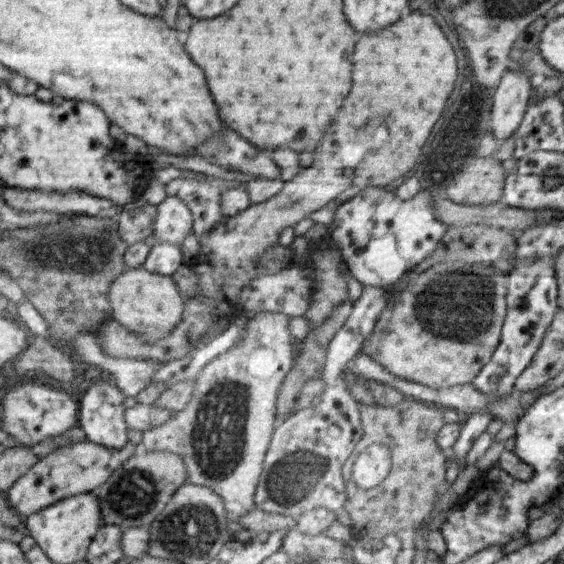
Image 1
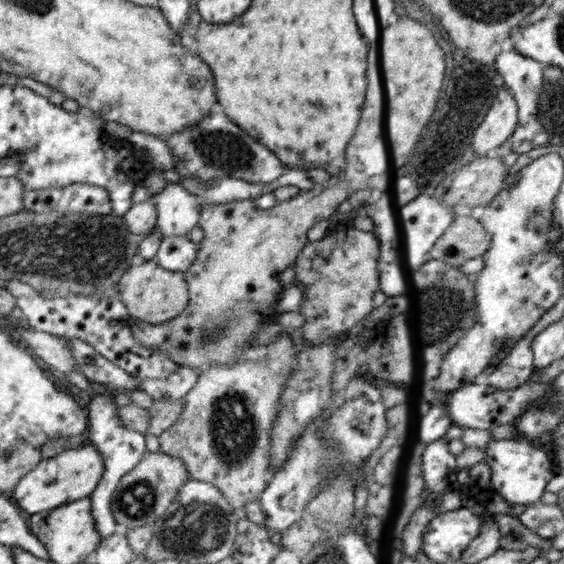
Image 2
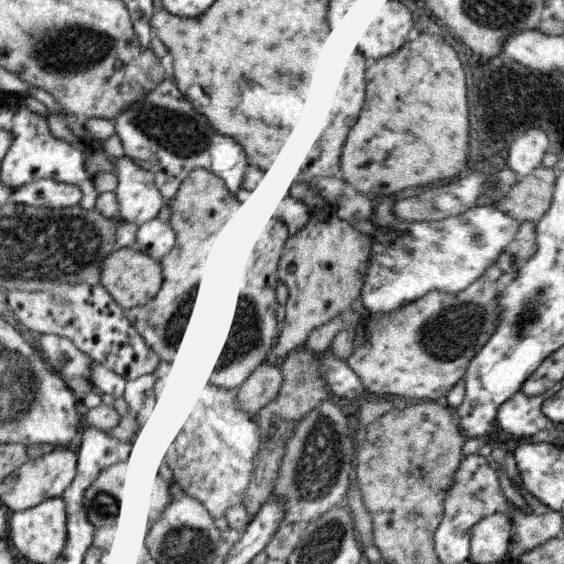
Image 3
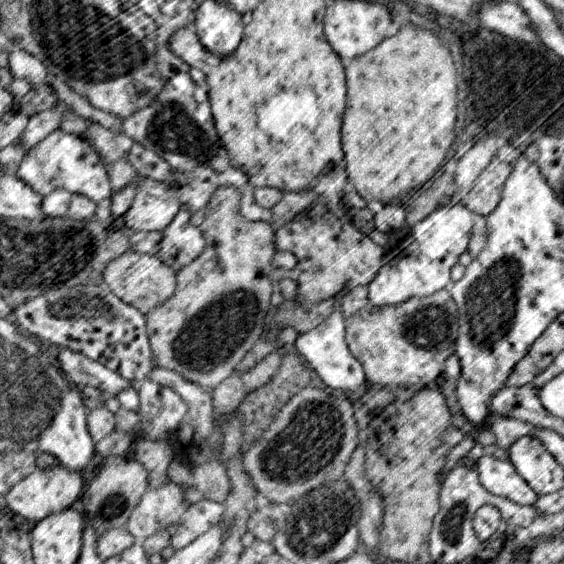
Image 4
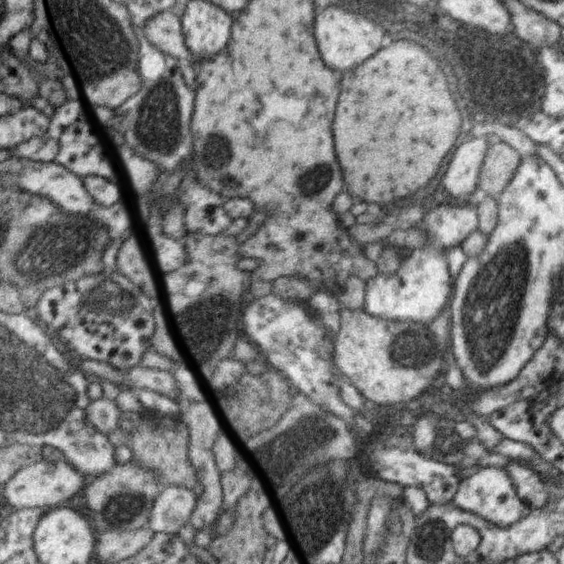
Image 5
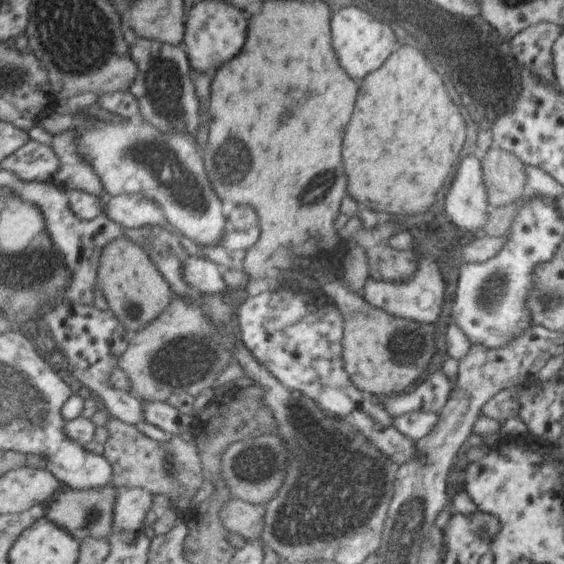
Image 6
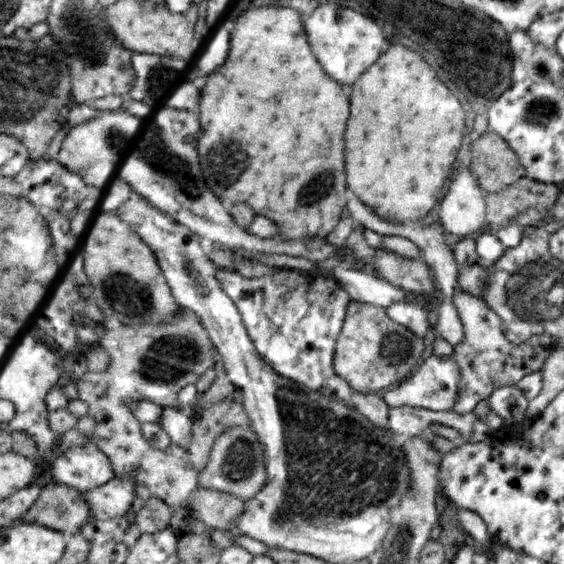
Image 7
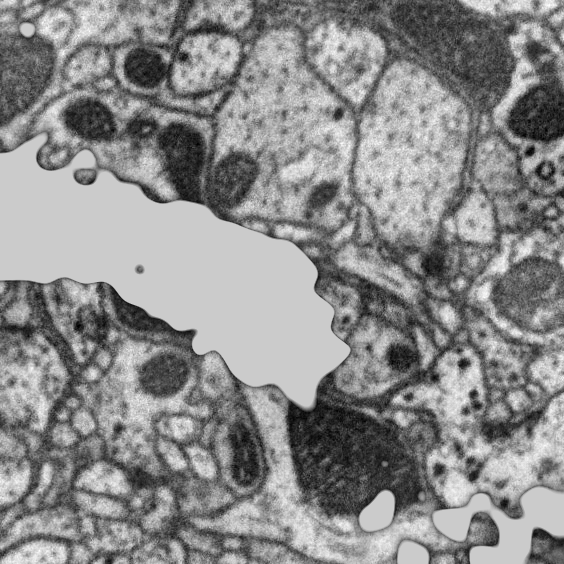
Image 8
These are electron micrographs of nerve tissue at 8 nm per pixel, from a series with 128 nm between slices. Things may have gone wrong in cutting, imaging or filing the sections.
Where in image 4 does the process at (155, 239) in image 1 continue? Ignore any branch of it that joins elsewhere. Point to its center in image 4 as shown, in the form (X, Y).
(157, 205)

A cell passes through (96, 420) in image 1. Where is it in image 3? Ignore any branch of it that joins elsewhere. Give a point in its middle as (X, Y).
(96, 451)

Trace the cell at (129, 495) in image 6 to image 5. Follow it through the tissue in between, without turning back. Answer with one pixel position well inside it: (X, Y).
(177, 504)

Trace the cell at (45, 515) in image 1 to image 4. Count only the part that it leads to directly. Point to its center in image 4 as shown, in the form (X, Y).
(56, 543)

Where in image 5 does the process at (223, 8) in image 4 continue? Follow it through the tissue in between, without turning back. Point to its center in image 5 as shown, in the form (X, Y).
(208, 29)

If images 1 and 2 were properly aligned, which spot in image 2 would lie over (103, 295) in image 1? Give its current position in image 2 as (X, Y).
(110, 295)

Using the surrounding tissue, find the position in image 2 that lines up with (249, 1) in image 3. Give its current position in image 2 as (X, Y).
(280, 14)

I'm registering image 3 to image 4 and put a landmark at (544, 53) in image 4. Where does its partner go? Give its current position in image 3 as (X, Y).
(544, 72)

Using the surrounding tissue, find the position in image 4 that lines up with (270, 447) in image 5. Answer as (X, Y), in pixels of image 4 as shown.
(276, 437)

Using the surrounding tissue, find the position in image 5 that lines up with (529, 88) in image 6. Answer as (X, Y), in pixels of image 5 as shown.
(539, 85)

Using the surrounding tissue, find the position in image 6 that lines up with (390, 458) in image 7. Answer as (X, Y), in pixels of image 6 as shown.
(397, 463)

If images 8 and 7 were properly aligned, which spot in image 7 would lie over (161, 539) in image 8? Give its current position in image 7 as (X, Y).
(153, 533)

